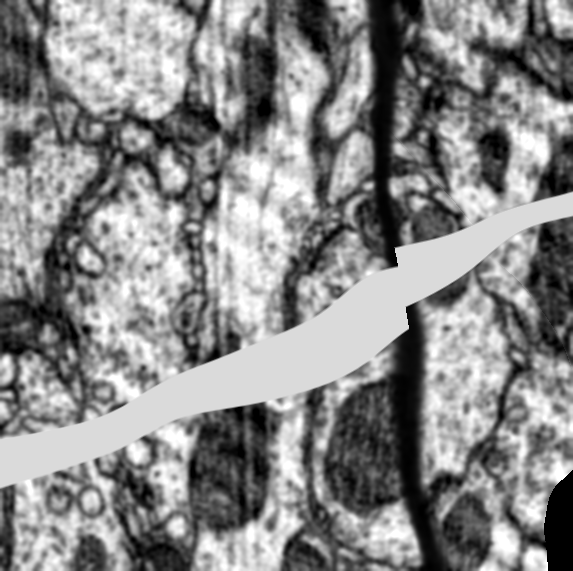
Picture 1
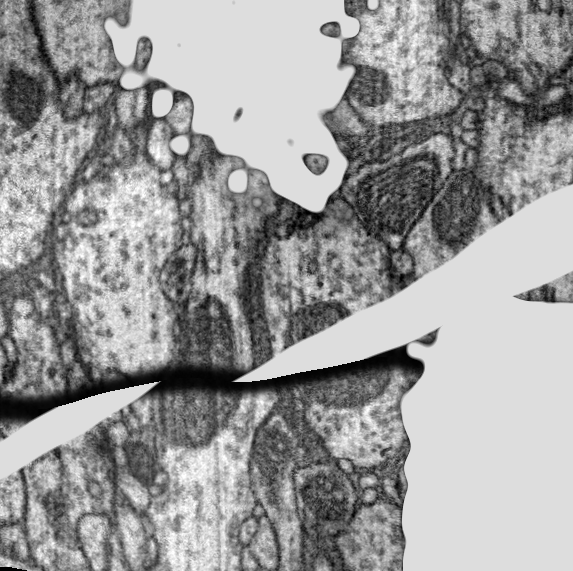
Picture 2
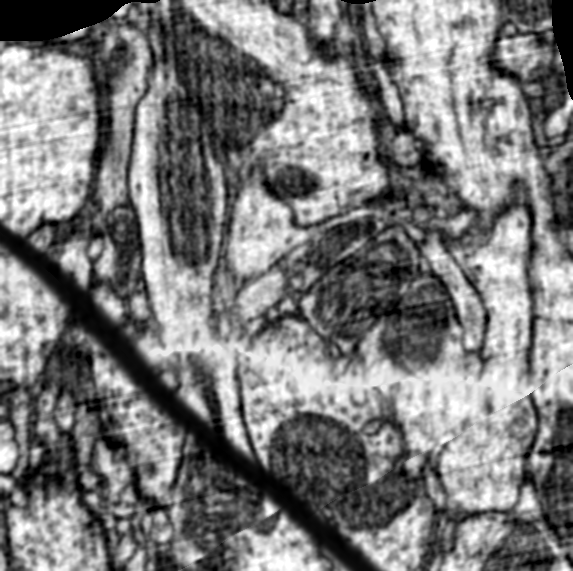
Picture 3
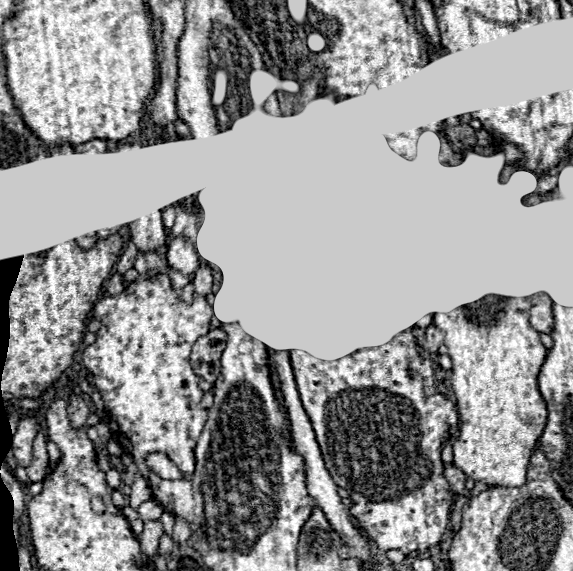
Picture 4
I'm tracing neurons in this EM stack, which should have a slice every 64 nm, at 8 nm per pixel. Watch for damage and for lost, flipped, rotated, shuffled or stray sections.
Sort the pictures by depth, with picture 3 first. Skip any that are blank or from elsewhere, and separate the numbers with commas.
3, 4, 2, 1

